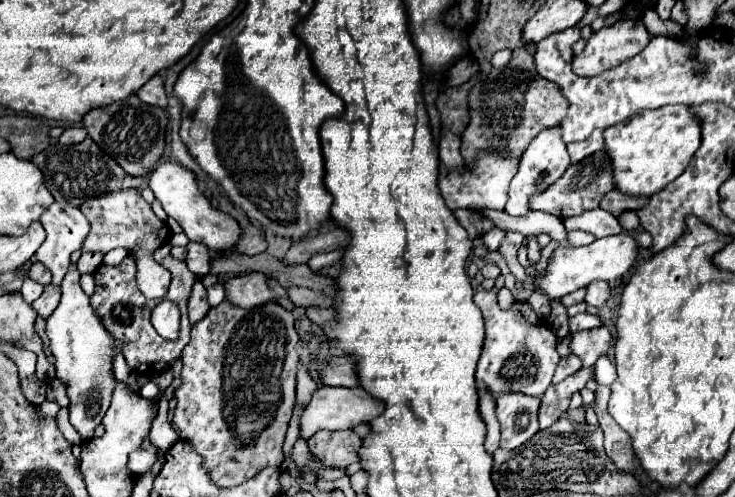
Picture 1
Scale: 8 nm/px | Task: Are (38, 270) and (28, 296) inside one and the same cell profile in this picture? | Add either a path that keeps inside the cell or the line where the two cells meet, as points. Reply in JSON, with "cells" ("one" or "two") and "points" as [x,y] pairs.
{"cells":"two","points":[[29,277],[31,278],[31,280],[34,280],[36,283],[39,283],[41,284],[41,286],[44,287]]}

